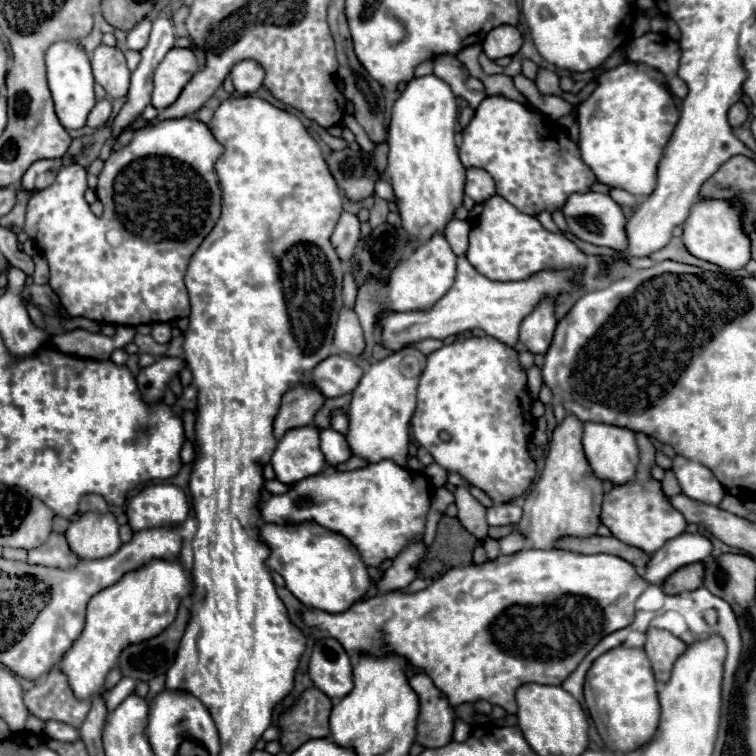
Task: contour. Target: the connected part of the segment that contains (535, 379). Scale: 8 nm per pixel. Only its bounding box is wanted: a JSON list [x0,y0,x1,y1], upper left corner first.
[526,366,542,400]

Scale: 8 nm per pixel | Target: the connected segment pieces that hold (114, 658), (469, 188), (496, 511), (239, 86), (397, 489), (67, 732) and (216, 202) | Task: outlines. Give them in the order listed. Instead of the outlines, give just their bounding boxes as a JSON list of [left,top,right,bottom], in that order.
[[56,560,190,700],[464,168,496,202],[488,502,522,526],[230,60,264,94],[260,460,430,566],[44,720,78,742],[24,118,222,326]]

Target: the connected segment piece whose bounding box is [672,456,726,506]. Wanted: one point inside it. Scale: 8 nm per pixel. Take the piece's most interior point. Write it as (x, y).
(697, 482)

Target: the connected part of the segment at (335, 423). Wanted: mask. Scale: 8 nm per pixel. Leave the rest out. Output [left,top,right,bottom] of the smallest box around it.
[330,410,350,434]

